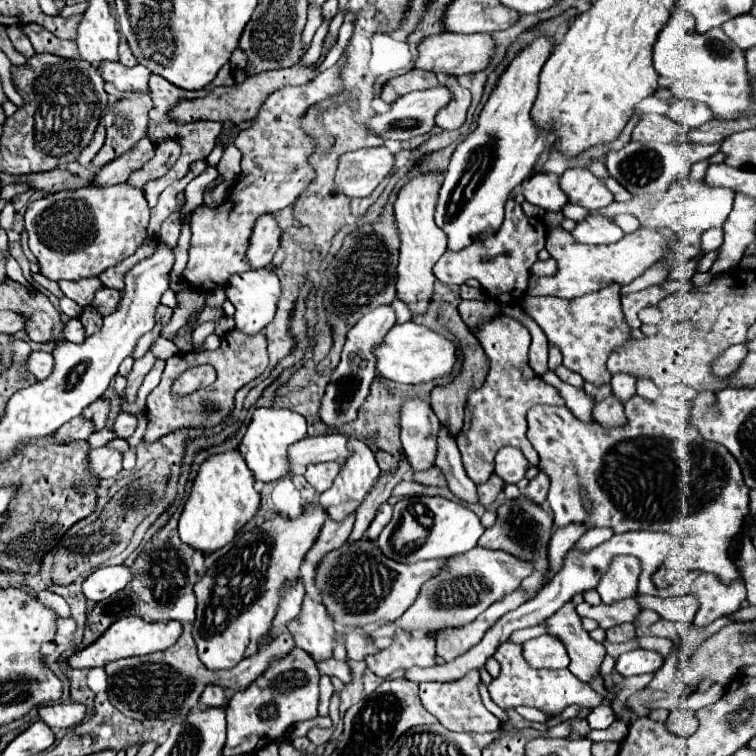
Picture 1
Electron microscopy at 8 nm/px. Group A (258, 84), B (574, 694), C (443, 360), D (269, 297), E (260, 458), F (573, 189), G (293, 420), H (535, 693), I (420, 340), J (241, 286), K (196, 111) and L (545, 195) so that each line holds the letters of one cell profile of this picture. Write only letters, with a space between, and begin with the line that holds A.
A K
B H
C I
D J
E G
F
L

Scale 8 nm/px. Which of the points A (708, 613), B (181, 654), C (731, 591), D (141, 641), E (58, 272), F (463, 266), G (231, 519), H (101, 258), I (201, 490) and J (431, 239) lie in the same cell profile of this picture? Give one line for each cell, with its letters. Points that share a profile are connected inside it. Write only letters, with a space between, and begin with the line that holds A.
A C
B
D
E H
F
G I
J

